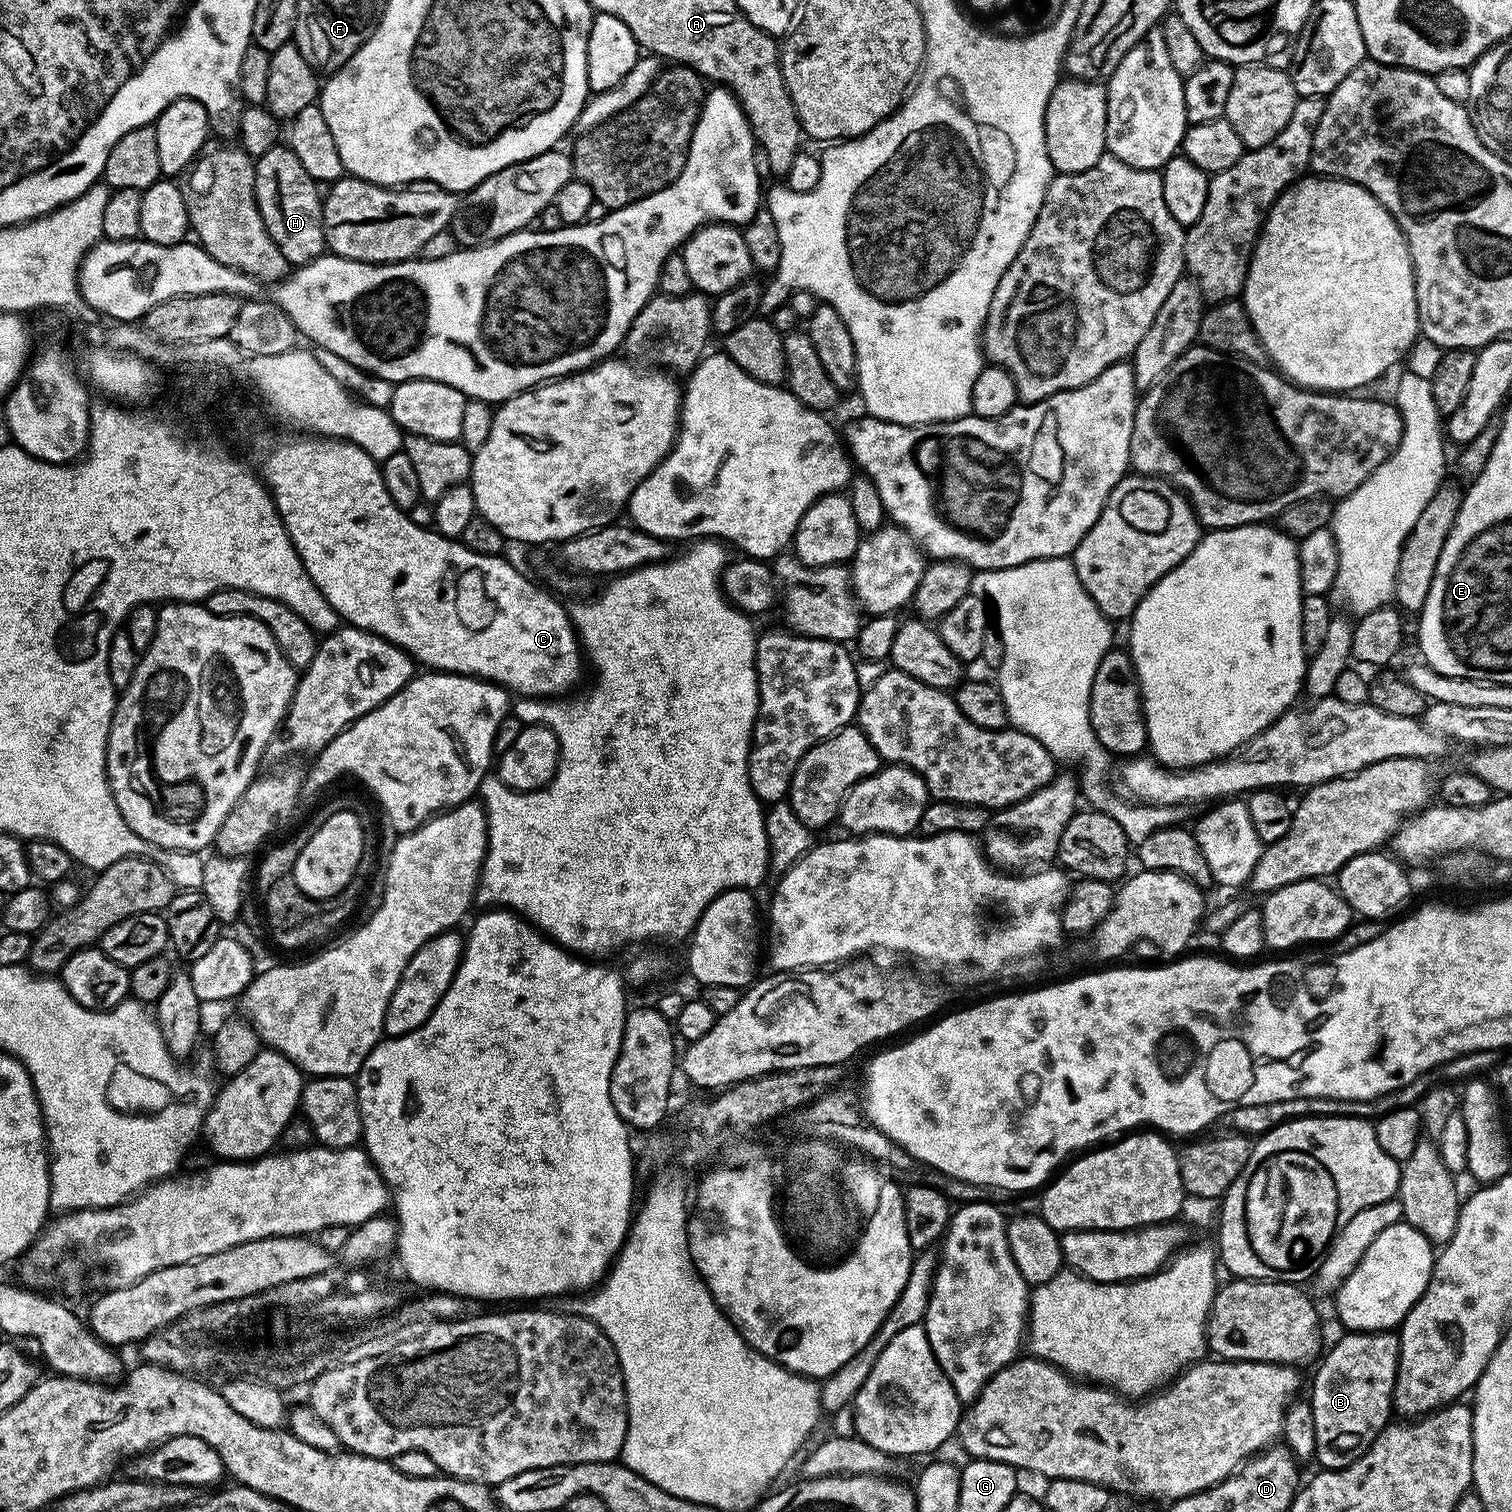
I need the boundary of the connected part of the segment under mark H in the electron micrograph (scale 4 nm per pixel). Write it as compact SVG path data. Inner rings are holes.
M278 146L255 157L254 163L254 190L258 210L270 238L274 238L274 246L282 250L282 258L286 258L289 265L299 266L325 255L322 192L319 192L321 189L317 181L312 180L310 174L306 174L302 162L298 162L298 154L294 154L290 147Z

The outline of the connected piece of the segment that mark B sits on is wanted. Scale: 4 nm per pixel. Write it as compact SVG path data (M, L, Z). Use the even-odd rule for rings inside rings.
M1355 1330L1349 1331L1348 1336L1344 1336L1332 1349L1323 1353L1322 1359L1319 1361L1320 1369L1316 1372L1316 1377L1312 1380L1312 1400L1310 1399L1310 1407L1313 1414L1314 1424L1314 1442L1316 1443L1315 1463L1320 1463L1321 1469L1329 1468L1345 1468L1355 1462L1356 1459L1376 1441L1377 1434L1386 1427L1390 1417L1393 1415L1394 1409L1392 1403L1392 1381L1394 1379L1394 1369L1396 1366L1396 1353L1398 1351L1398 1336L1395 1331L1385 1330L1383 1332L1358 1332Z

